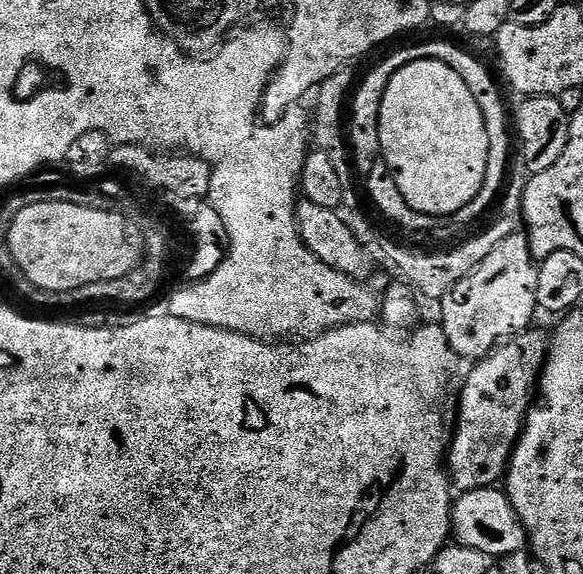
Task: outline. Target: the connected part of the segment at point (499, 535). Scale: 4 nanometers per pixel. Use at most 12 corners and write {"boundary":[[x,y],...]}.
{"boundary":[[500,487],[460,493],[451,536],[491,558],[526,547]]}

